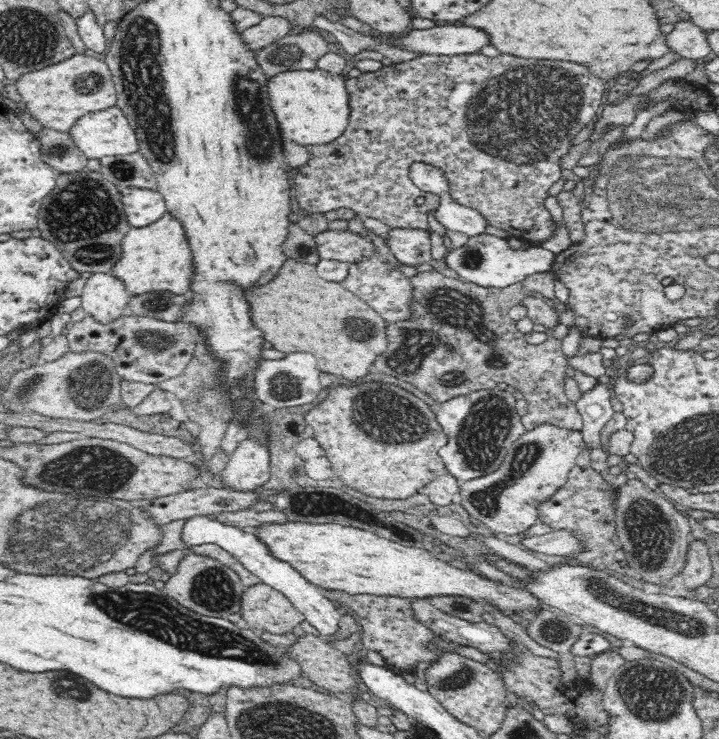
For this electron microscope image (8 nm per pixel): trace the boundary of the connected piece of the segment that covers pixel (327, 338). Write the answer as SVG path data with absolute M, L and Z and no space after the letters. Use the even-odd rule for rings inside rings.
M287 258L272 282L250 290L246 298L250 298L254 324L264 332L272 348L286 354L313 354L318 368L334 377L342 376L350 382L362 380L369 374L374 360L388 348L388 322L368 303L346 290L341 282L326 282L317 273L316 265ZM332 302L338 304L338 308L332 308Z

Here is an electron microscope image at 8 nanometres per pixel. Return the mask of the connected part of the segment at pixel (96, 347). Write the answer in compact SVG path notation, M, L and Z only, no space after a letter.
M86 313L83 320L74 322L72 328L65 330L65 337L72 352L99 352L113 360L115 369L122 380L157 385L168 378L174 378L184 369L196 348L199 336L195 327L186 325L181 320L166 322L147 316L120 316L111 324L100 324L93 316Z

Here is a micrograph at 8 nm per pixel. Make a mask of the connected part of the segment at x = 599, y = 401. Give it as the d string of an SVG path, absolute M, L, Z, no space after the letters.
M597 381L590 392L582 396L574 404L583 420L581 428L584 437L584 448L596 448L600 445L600 430L614 414L610 399L614 396L611 384Z

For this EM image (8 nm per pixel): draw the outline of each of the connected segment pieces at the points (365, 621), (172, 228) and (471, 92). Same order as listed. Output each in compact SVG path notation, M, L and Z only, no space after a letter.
M321 588L321 594L335 604L346 607L358 614L360 625L360 640L364 648L378 652L385 659L385 666L392 673L411 678L416 670L418 662L434 662L446 651L440 651L434 647L435 632L416 621L413 612L413 602L401 597L384 597L375 595L350 595L336 590Z
M169 212L150 226L131 228L121 242L121 255L110 274L119 278L131 296L146 292L187 295L191 283L190 246L182 225Z
M484 54L464 55L423 55L402 64L393 64L380 69L378 72L366 72L358 78L346 78L345 86L348 88L348 105L350 105L350 121L346 131L336 142L307 147L310 158L304 165L290 171L294 178L292 181L293 195L298 200L298 206L307 213L318 212L324 214L338 208L350 208L362 219L377 218L386 223L390 228L417 228L427 230L428 214L432 214L442 198L436 194L426 193L417 188L410 178L410 166L414 162L425 162L439 168L444 172L450 184L449 196L457 204L470 207L484 215L488 224L505 230L508 236L521 238L535 246L538 242L546 242L554 236L554 218L544 205L548 198L548 191L560 180L560 163L562 157L572 148L572 140L584 129L587 124L597 118L602 103L609 99L602 80L598 79L586 66L574 62L552 62L546 60L524 59L516 56L501 54L496 58L488 58Z

